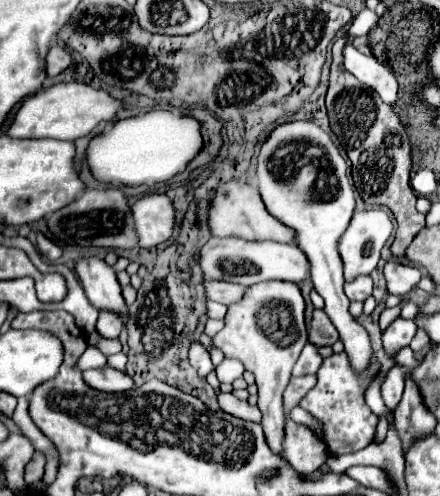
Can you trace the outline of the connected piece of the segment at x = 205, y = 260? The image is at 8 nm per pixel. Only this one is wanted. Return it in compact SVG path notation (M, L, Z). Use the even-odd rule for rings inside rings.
M212 238L200 248L198 260L202 274L208 280L224 280L232 284L252 286L264 280L288 280L302 282L308 278L308 258L298 246L280 242L248 242L248 240L220 240Z

